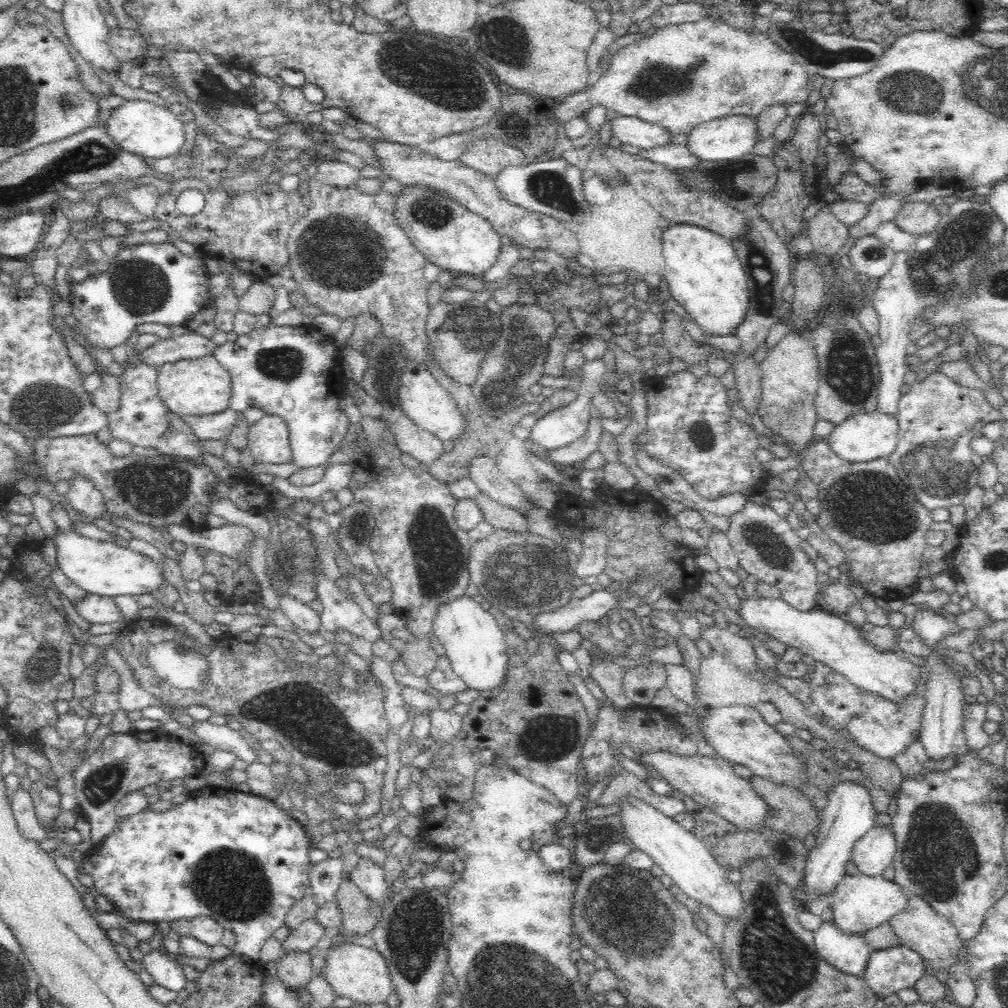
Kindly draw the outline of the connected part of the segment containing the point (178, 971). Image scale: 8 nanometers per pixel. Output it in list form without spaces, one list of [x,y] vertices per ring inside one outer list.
[[[151,949],[144,955],[142,964],[156,985],[174,992],[178,992],[186,986],[187,980],[183,968],[176,960],[170,959],[167,955],[162,955],[159,950]]]

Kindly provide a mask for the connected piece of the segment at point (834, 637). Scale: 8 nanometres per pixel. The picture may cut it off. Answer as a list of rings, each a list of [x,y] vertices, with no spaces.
[[[781,598],[741,599],[739,614],[751,628],[769,635],[800,651],[806,660],[822,661],[860,689],[866,689],[890,701],[906,699],[915,692],[915,681],[920,677],[921,666],[901,658],[897,651],[879,651],[864,640],[859,627],[844,616],[838,616],[819,606],[808,612],[796,611]]]

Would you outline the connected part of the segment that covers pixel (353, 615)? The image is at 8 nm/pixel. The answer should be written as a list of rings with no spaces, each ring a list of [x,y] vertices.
[[[324,574],[319,576],[317,598],[323,604],[323,611],[319,615],[321,624],[328,632],[344,630],[350,632],[353,639],[358,636],[370,644],[381,637],[376,622],[366,616],[357,603],[348,601]]]

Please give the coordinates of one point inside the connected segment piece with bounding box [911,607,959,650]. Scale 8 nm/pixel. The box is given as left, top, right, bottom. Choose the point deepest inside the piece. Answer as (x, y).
(930, 627)

